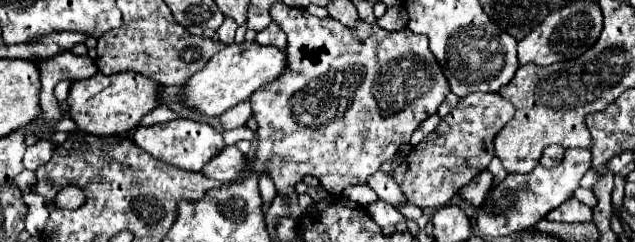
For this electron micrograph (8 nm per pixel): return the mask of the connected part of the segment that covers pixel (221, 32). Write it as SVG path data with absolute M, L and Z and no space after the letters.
M225 17L223 25L217 29L217 35L223 43L233 43L233 37L235 37L235 31L237 31L237 23L233 23L233 19Z

